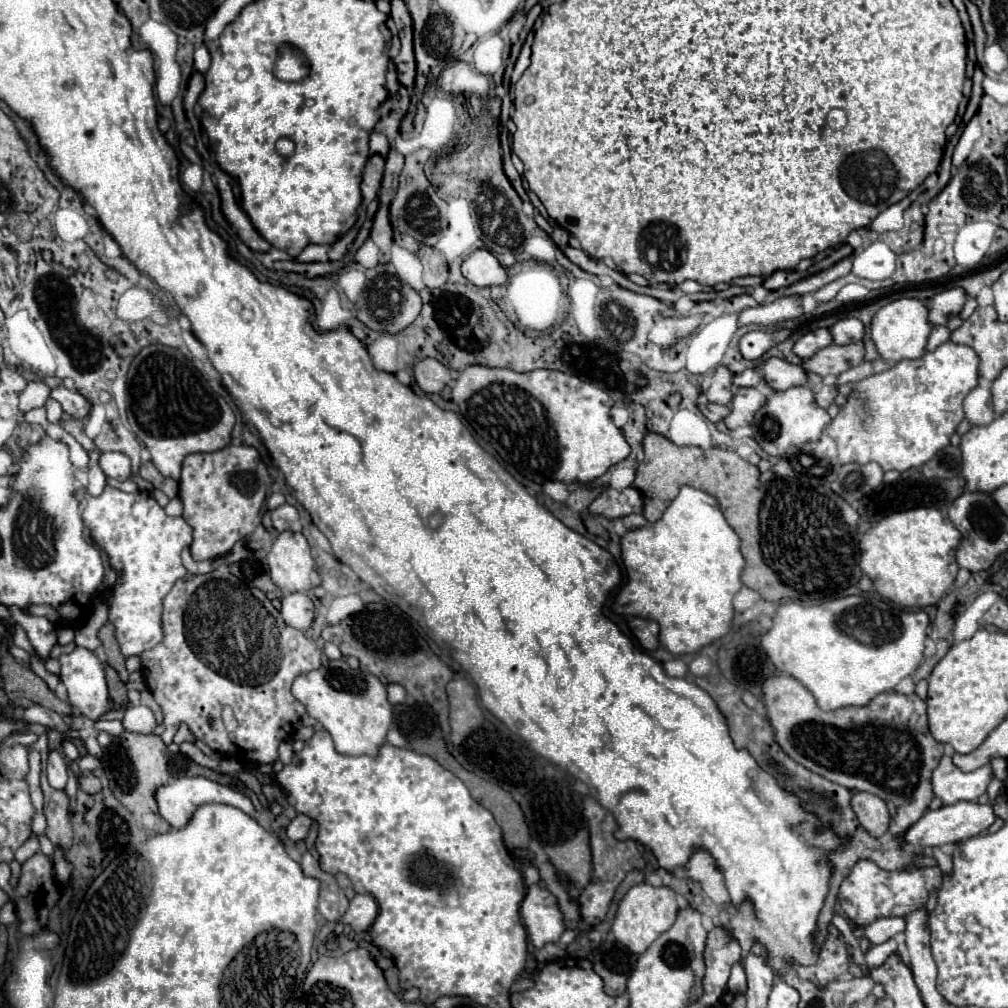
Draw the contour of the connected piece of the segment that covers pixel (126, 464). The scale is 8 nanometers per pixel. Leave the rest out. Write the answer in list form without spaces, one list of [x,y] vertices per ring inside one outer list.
[[[102,452],[98,464],[100,464],[102,472],[108,478],[126,480],[130,476],[130,458],[126,454],[120,454],[120,452]]]

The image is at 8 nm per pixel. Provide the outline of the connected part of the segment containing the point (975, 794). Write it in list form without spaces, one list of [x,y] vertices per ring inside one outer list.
[[[948,754],[942,756],[938,768],[932,772],[932,790],[942,804],[956,804],[960,800],[976,802],[984,792],[992,778],[990,766],[982,766],[974,772],[960,772]]]

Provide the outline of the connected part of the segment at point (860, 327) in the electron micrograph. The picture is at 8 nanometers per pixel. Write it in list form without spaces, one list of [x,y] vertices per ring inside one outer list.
[[[840,318],[836,320],[836,324],[830,328],[834,344],[852,344],[852,342],[860,342],[864,336],[864,324],[858,318]]]

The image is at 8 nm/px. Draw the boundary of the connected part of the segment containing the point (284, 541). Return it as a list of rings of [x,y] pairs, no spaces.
[[[282,532],[274,540],[274,546],[268,554],[270,578],[284,592],[306,592],[312,588],[310,572],[314,560],[310,546],[300,532]]]

